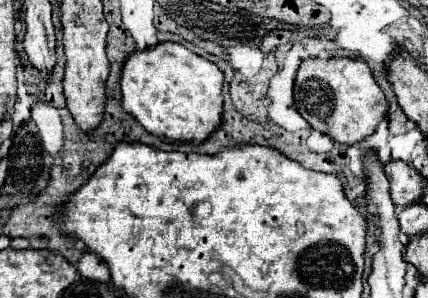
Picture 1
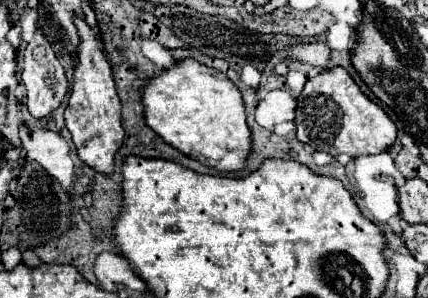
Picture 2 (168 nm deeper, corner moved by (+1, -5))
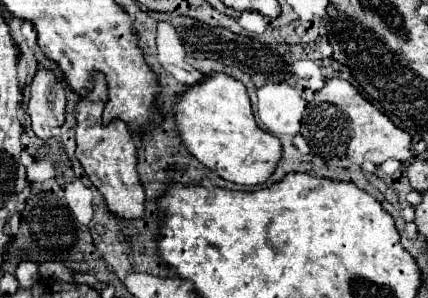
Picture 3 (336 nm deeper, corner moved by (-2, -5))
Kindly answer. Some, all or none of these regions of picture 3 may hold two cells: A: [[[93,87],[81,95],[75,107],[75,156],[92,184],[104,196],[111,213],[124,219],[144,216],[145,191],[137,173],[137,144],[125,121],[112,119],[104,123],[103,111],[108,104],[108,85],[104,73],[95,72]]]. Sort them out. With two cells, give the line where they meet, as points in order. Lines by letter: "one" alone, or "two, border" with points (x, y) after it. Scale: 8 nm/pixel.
A: one

